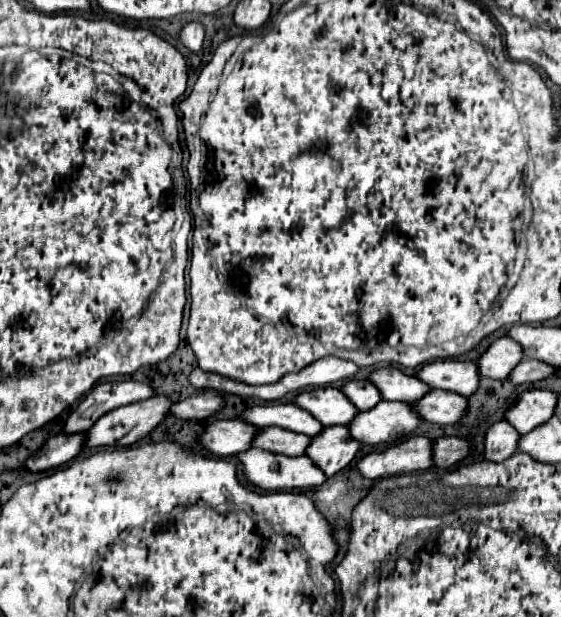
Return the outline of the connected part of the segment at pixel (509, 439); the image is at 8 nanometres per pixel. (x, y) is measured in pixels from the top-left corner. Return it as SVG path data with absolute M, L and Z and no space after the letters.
M495 422L485 438L483 438L483 458L491 462L503 462L511 454L515 454L519 434L509 426L509 422Z

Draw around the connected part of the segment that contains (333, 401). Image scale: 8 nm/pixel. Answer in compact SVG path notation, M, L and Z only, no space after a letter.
M325 386L325 388L309 388L293 398L295 406L301 406L313 418L317 418L323 426L335 426L335 424L347 424L353 414L357 414L357 408L345 398L345 394L337 388Z

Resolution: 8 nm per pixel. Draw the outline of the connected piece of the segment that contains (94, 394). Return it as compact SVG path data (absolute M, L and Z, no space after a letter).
M133 380L97 384L85 394L85 398L69 414L63 426L63 434L87 432L95 424L95 420L99 420L109 410L137 402L137 400L145 400L151 396L153 396L153 390L147 384L133 382Z

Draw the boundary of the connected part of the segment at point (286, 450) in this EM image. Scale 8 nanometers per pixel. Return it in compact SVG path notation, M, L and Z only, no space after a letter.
M265 428L259 430L251 442L253 448L263 448L269 452L277 454L287 454L287 456L301 456L305 454L305 446L309 444L309 438L305 434L289 432L283 428Z

